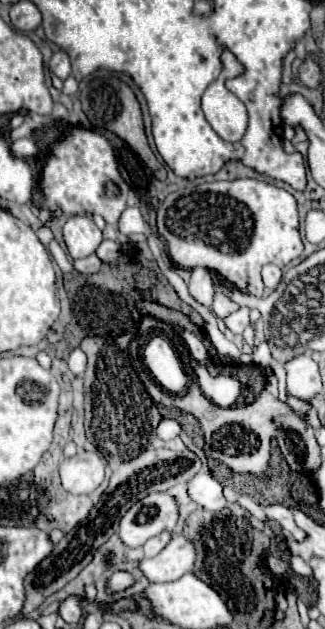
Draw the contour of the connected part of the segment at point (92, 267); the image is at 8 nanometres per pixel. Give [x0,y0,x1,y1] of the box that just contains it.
[74,255,102,273]

